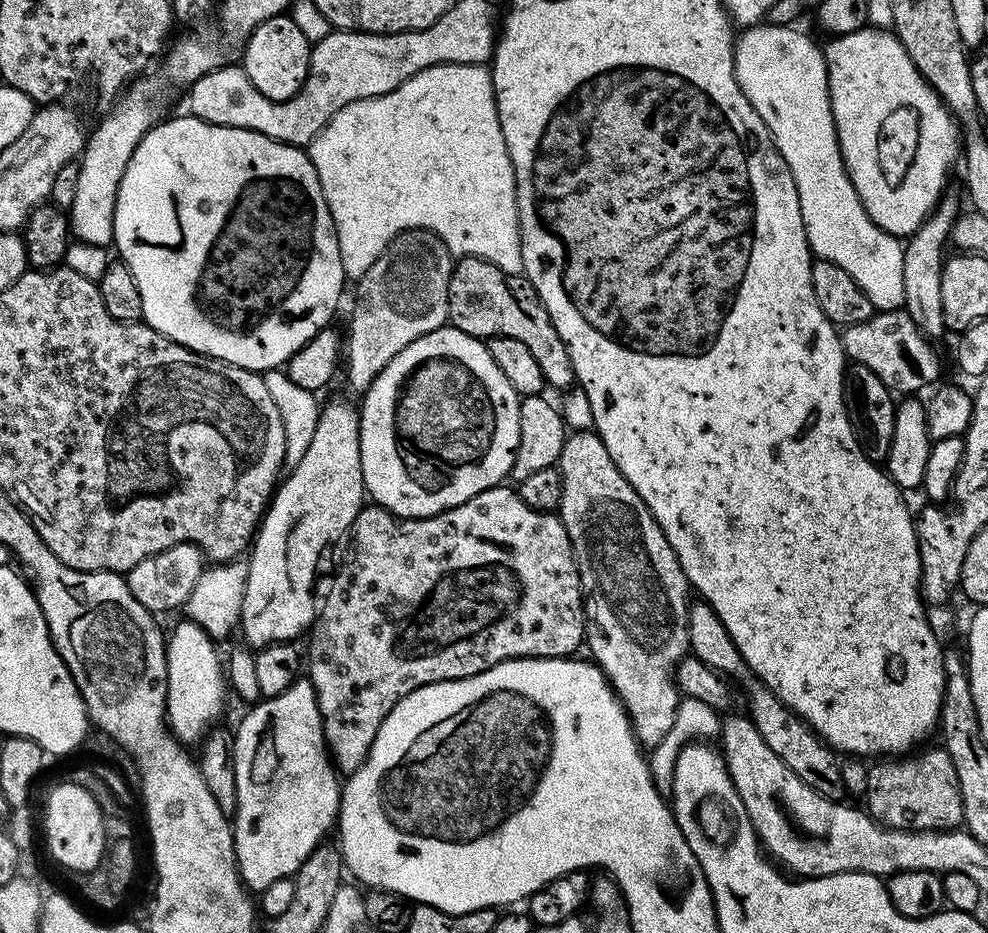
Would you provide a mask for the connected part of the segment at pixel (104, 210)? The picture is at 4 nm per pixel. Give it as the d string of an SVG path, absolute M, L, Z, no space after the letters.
M188 36L174 44L163 53L159 61L160 69L153 76L144 74L133 80L123 95L111 105L112 113L93 132L91 129L87 137L84 151L78 160L78 194L74 194L70 209L70 232L77 241L100 248L113 243L118 186L122 182L122 174L126 174L126 166L138 142L161 119L160 111L167 106L175 88L187 90L195 80L221 67L219 50L207 44L200 36Z

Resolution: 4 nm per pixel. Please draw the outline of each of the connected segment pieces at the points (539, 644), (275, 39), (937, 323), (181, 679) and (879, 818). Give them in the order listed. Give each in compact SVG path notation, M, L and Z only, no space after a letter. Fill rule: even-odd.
M505 486L482 490L466 502L448 508L436 516L405 518L395 516L379 506L365 506L354 518L350 529L352 553L344 560L344 565L336 572L332 585L328 588L328 597L319 605L316 619L310 629L308 652L306 648L306 676L312 682L312 689L318 702L322 718L324 742L328 746L331 759L337 773L357 772L370 754L370 746L390 710L406 694L427 684L437 684L443 680L461 680L474 674L482 674L507 660L526 660L529 658L568 658L576 647L586 640L586 621L584 619L584 595L580 589L580 575L574 558L566 526L562 526L555 512L539 512L526 502L522 502L519 491L512 492Z
M281 14L259 24L243 41L242 48L244 72L266 98L289 100L298 94L308 77L308 67L312 65L312 44L292 21L291 15Z
M945 187L944 195L937 202L936 207L932 209L931 214L922 222L922 226L917 232L907 237L904 244L904 257L902 258L902 290L904 291L903 311L907 312L909 318L916 323L917 329L925 337L945 335L944 315L942 314L942 274L944 273L944 261L946 259L946 251L952 239L952 227L954 222L962 214L960 208L960 196L962 200L962 192L959 187Z
M187 618L181 619L181 624L176 624L172 628L172 633L169 631L166 636L166 647L168 653L166 654L166 666L168 667L168 710L166 713L166 719L171 727L172 735L176 737L177 740L183 742L185 745L192 746L197 743L217 723L216 720L224 712L224 690L226 692L226 668L222 663L222 656L220 658L219 654L216 653L217 645L213 640L208 637L205 632L196 625L193 620Z
M942 746L927 748L920 750L925 752L917 751L903 758L880 758L869 767L866 811L877 824L903 832L946 832L959 829L963 825L962 790L958 786L954 762L950 762L950 754Z

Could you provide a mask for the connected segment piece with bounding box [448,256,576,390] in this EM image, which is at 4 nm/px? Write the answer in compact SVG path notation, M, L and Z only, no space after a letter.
M461 256L453 263L448 291L448 324L477 338L505 336L526 342L530 354L542 369L549 389L573 387L576 375L570 362L568 347L562 342L554 322L534 286L523 275L511 276L477 256Z

